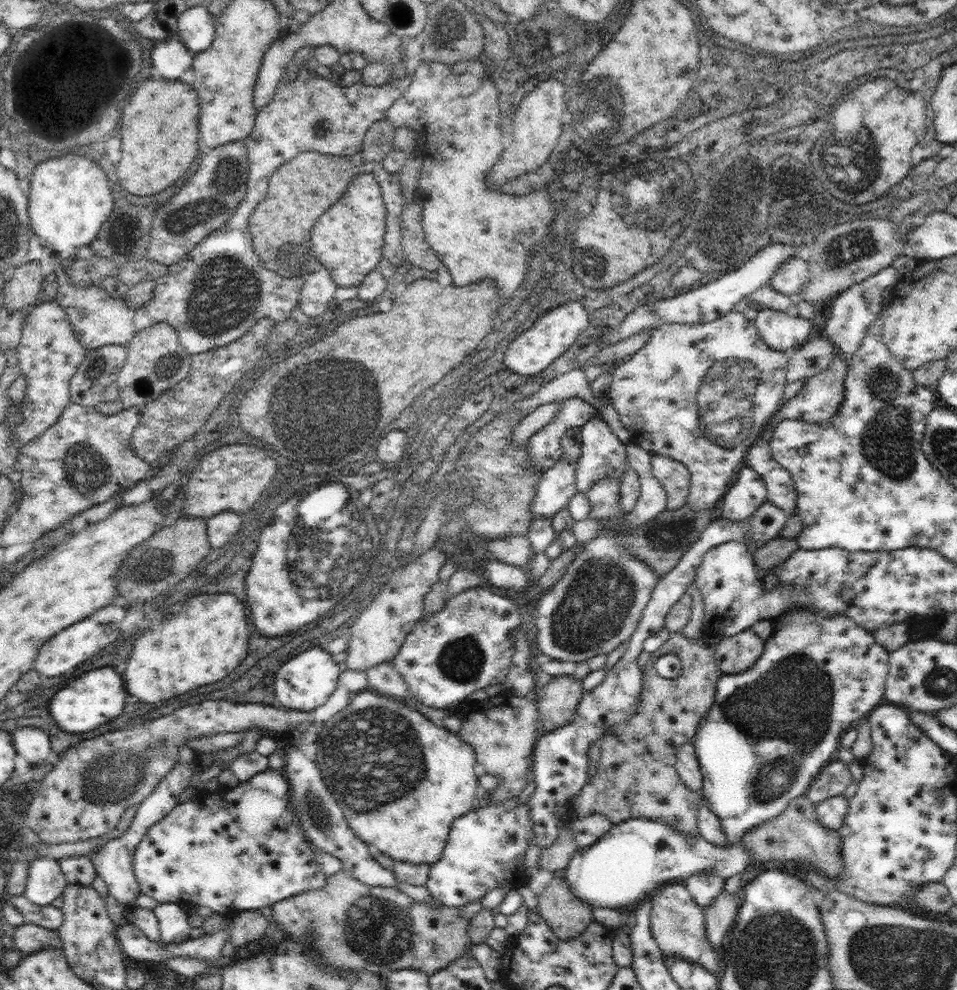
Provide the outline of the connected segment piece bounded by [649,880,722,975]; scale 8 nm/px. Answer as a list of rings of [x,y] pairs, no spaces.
[[[682,881],[667,882],[653,894],[653,907],[650,911],[650,926],[654,940],[665,957],[686,959],[692,964],[700,964],[708,972],[720,974],[722,958],[720,952],[712,948],[706,934],[703,908],[693,901],[693,896]]]

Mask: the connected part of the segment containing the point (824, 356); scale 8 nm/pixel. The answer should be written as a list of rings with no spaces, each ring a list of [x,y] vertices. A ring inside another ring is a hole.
[[[828,338],[808,340],[802,347],[791,352],[787,364],[787,382],[813,377],[826,370],[834,357],[836,348]]]

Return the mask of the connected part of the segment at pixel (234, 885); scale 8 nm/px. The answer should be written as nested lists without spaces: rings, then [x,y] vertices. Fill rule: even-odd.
[[[268,768],[254,775],[250,780],[239,783],[234,788],[220,788],[220,790],[212,793],[205,791],[200,797],[192,798],[188,802],[178,803],[178,806],[175,806],[160,822],[157,822],[148,829],[148,832],[136,848],[133,858],[133,873],[139,884],[141,893],[151,896],[159,903],[172,902],[198,908],[207,906],[214,913],[230,917],[238,911],[271,906],[278,901],[299,895],[301,892],[324,888],[328,876],[321,871],[319,864],[315,862],[315,858],[313,857],[316,854],[315,848],[308,842],[306,835],[295,820],[294,811],[290,807],[289,800],[289,784],[283,770],[274,771]]]

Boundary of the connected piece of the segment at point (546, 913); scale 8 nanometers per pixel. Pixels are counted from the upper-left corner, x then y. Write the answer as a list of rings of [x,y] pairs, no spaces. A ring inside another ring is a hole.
[[[555,872],[552,881],[537,895],[537,899],[535,911],[562,940],[582,934],[594,921],[593,907],[570,890],[562,872]]]

